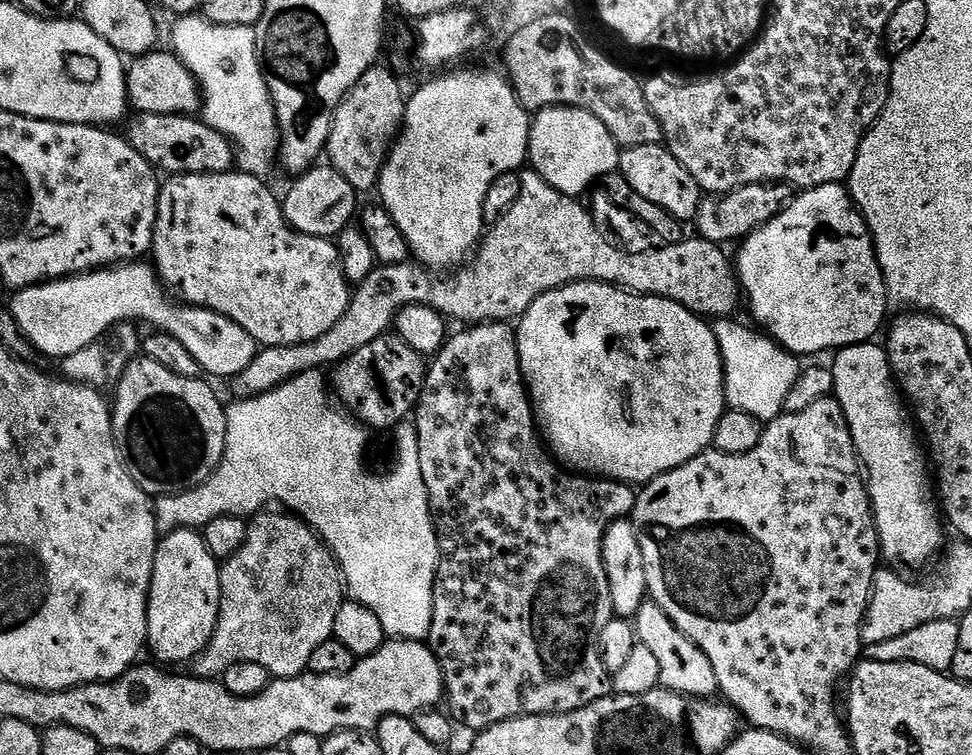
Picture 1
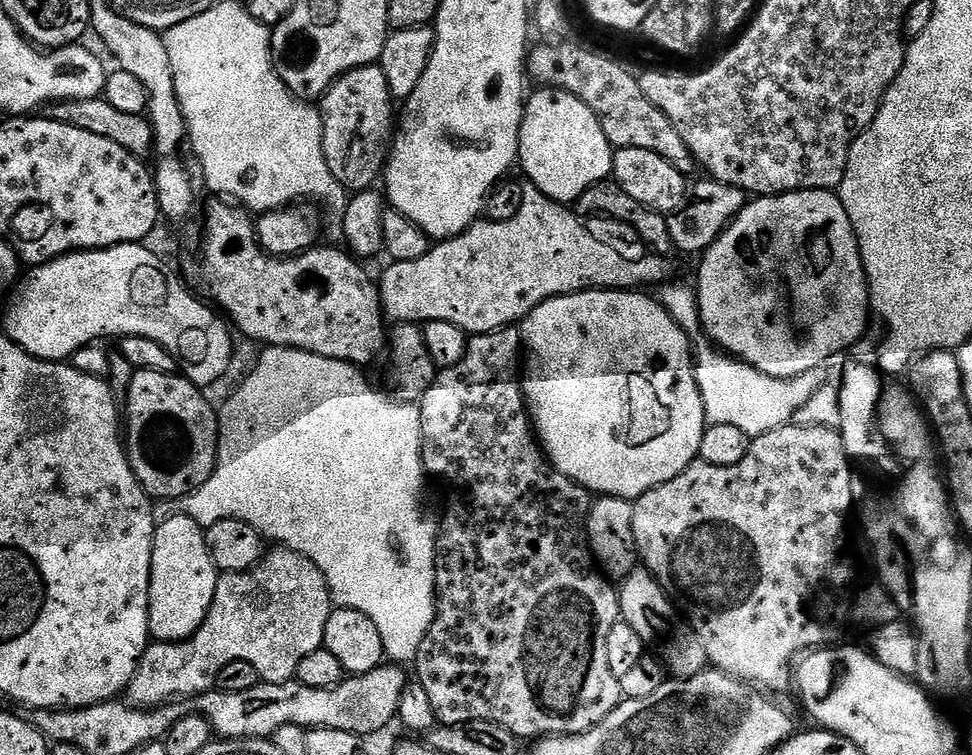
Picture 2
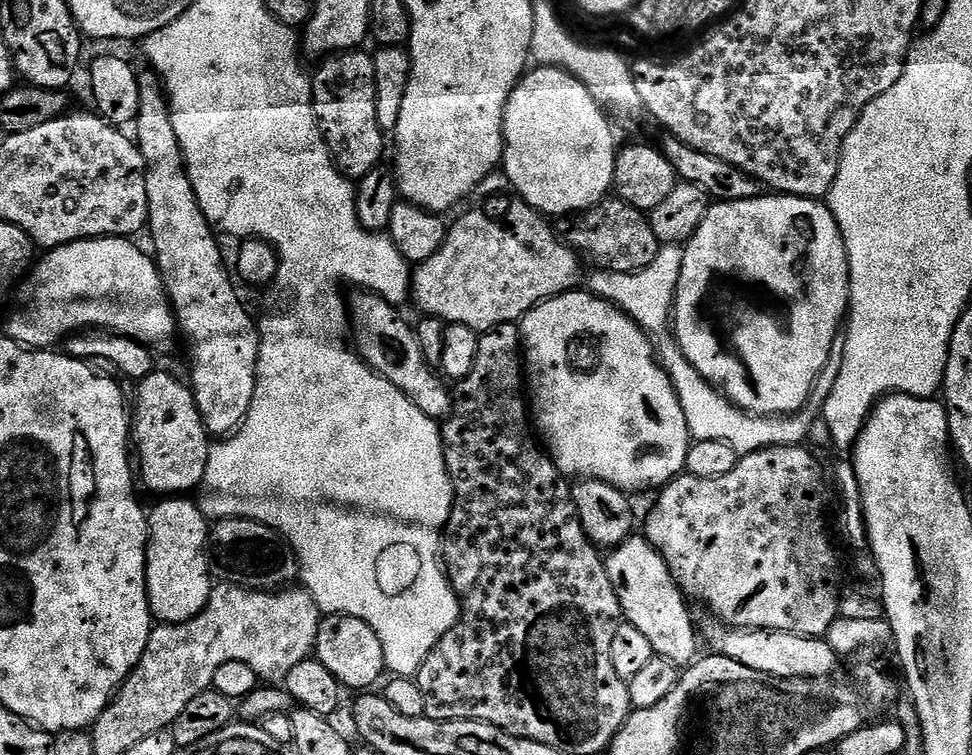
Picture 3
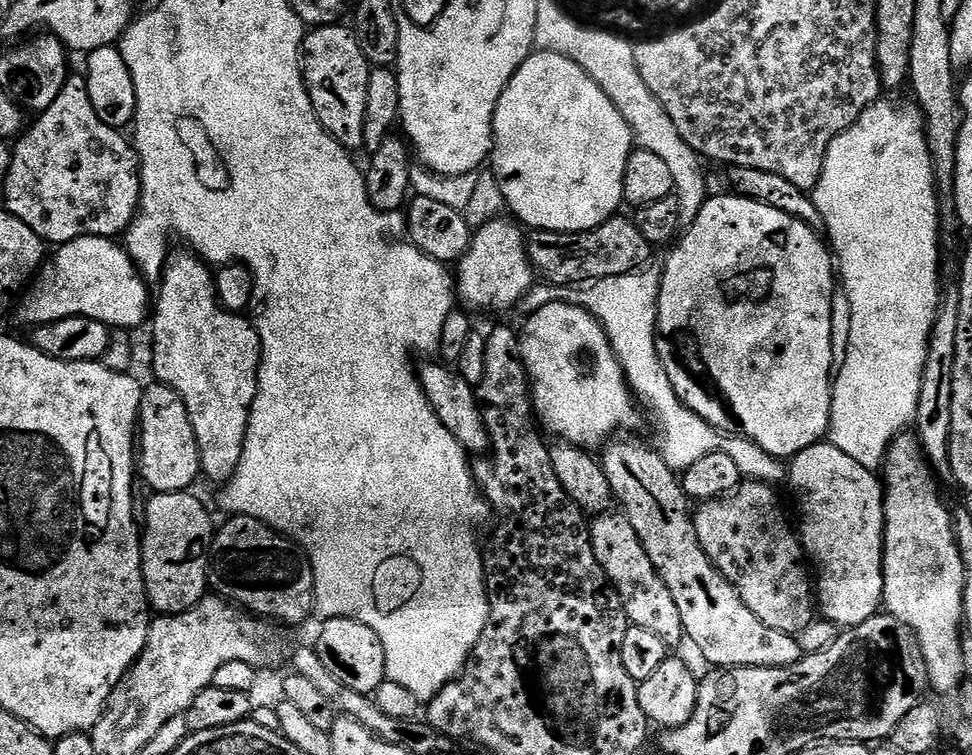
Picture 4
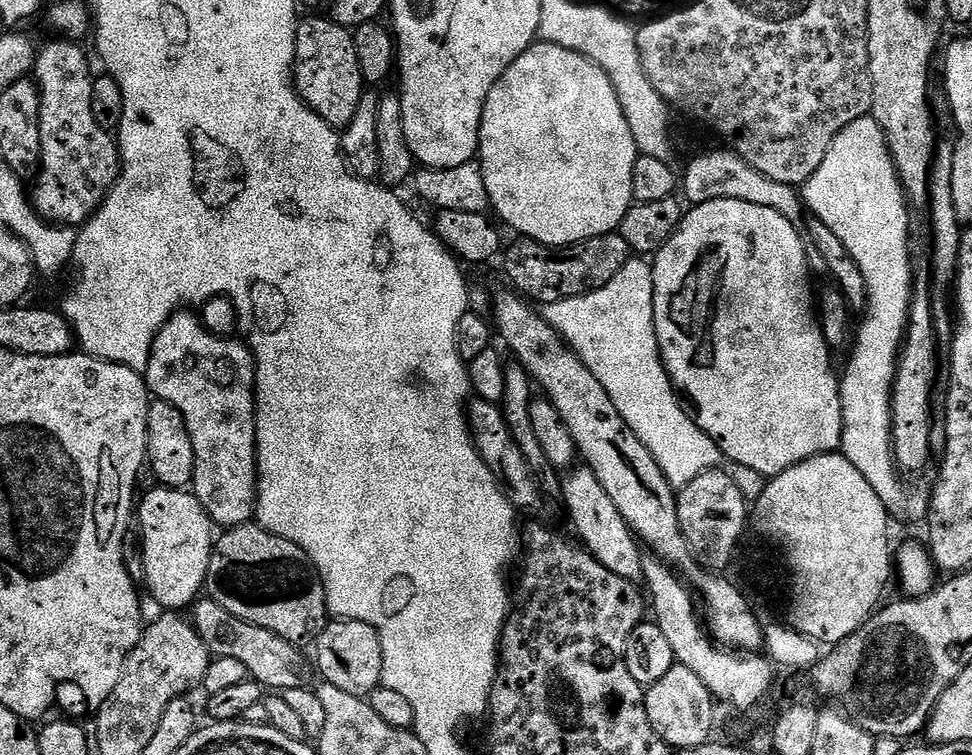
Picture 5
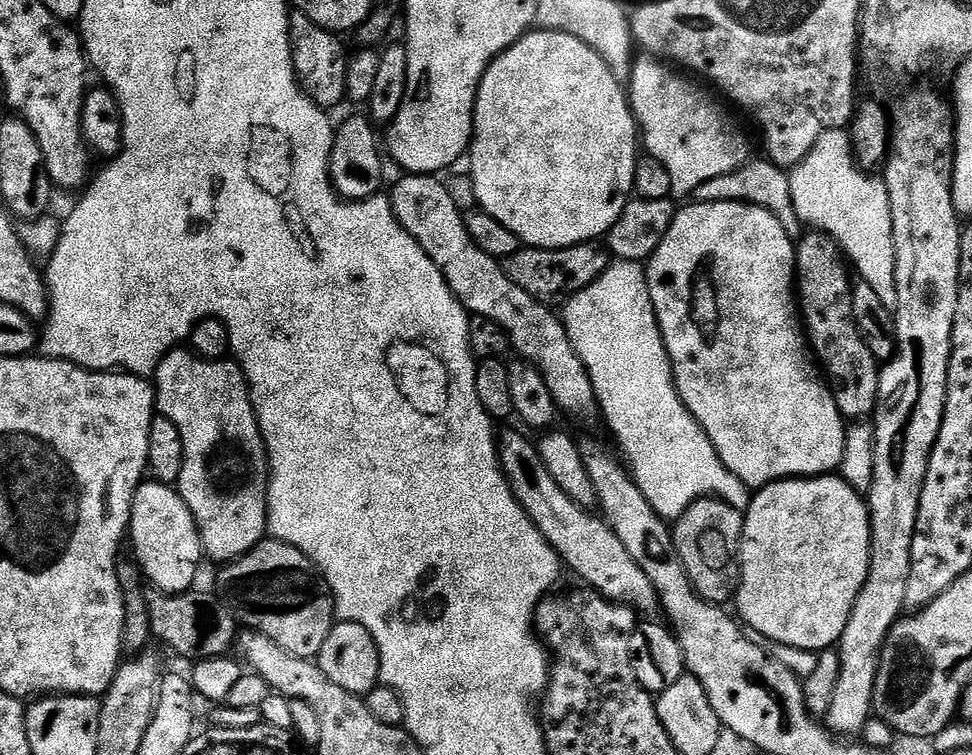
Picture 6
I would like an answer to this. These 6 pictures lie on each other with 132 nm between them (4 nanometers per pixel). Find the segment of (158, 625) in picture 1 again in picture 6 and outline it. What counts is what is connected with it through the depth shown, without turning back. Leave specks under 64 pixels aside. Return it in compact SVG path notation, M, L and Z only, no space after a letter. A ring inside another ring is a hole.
M155 482L141 483L132 499L132 518L130 521L130 544L134 553L135 561L138 563L143 579L158 592L175 594L189 591L200 572L200 560L205 559L204 547L200 541L200 531L194 522L194 514L186 506L179 491L175 487Z

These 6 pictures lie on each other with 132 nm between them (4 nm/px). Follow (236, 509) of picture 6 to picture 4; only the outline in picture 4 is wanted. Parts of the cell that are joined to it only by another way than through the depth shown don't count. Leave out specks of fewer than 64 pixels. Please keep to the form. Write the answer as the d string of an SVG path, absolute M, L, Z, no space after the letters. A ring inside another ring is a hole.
M183 250L184 252L173 251L168 259L164 261L164 275L158 281L160 293L155 293L154 307L150 312L150 324L152 320L152 372L159 383L173 388L182 398L186 406L186 414L190 414L190 426L194 426L194 434L198 442L200 451L200 471L205 477L212 480L226 482L238 470L238 462L242 462L242 450L246 442L246 430L248 429L248 419L252 403L258 390L258 374L260 373L260 336L256 333L256 325L252 323L247 315L238 312L227 312L220 305L220 300L216 297L216 278L213 269L205 261L201 260L195 252Z

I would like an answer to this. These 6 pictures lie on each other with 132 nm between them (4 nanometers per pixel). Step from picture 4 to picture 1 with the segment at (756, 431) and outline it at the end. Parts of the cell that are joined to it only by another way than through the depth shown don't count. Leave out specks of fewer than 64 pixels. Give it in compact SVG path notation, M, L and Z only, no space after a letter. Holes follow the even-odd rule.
M843 183L820 184L801 196L799 193L792 205L782 210L782 214L745 236L739 248L740 253L734 256L734 267L746 308L748 304L753 318L757 320L755 323L786 351L807 358L823 348L839 350L866 344L875 341L880 327L881 332L885 327L884 315L890 311L890 305L882 266L876 257L872 232ZM799 284L805 284L812 291L812 296L796 304L796 287Z

